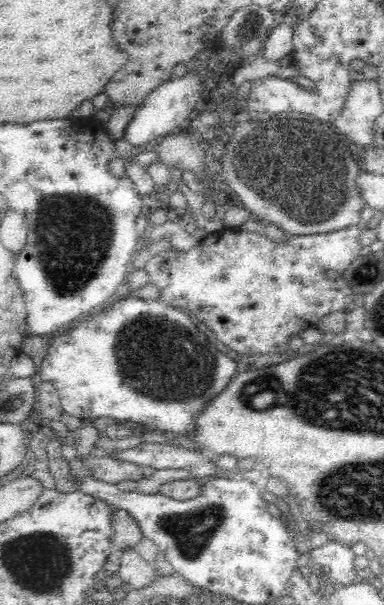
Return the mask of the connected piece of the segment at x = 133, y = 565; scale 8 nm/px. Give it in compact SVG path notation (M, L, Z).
M135 547L127 548L121 553L121 568L116 575L121 578L122 582L135 589L151 585L158 572L154 564L141 559Z

